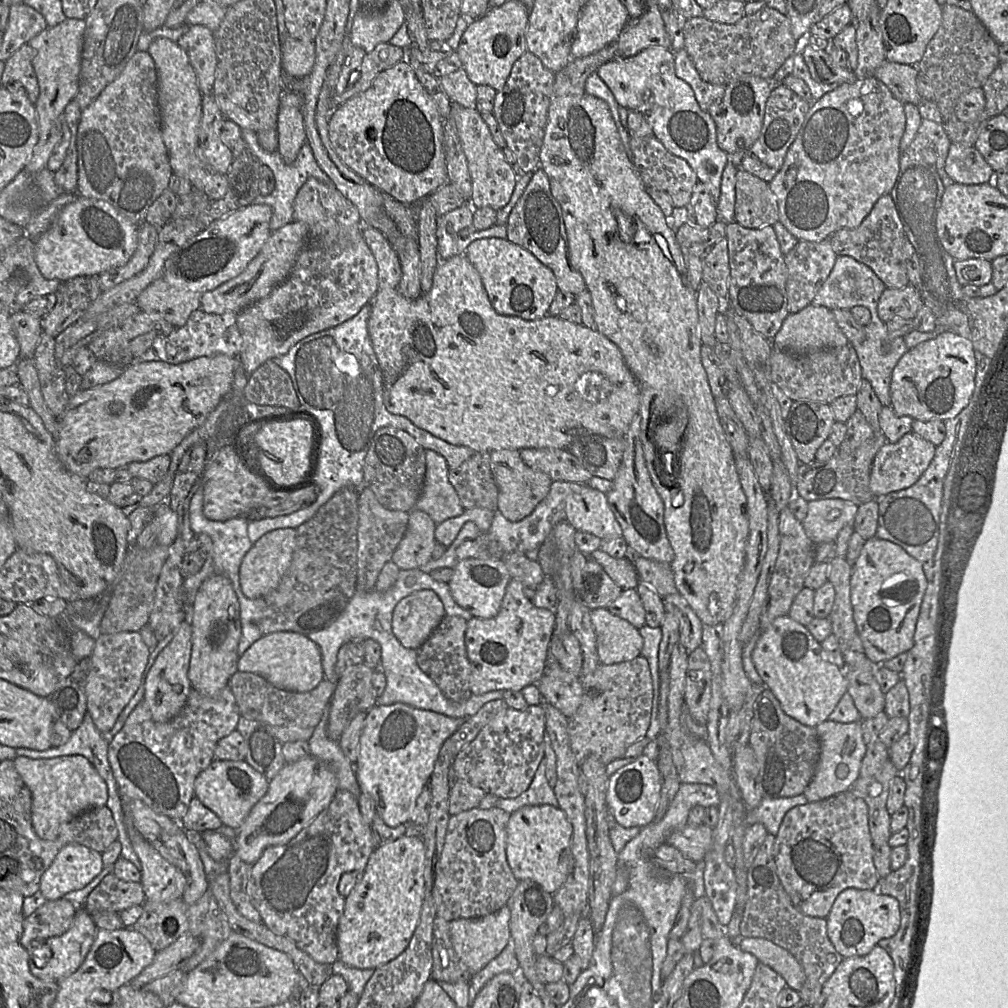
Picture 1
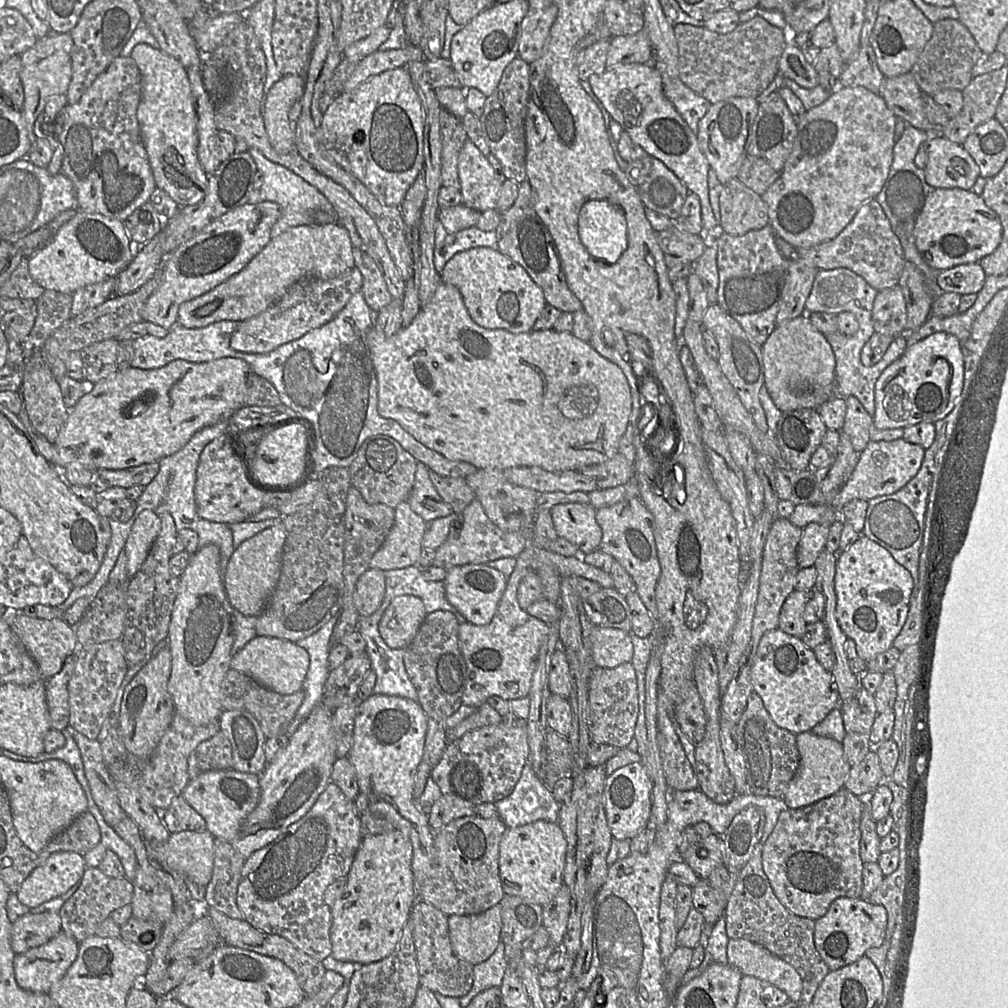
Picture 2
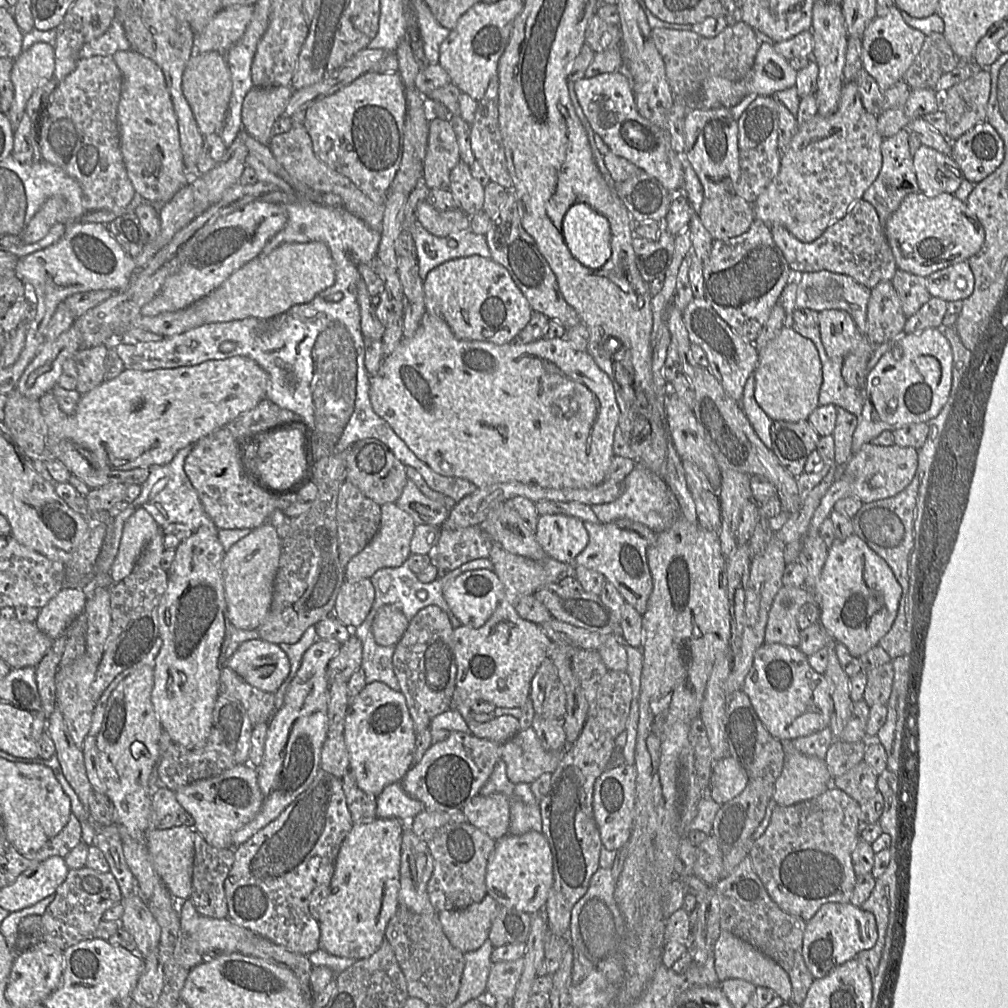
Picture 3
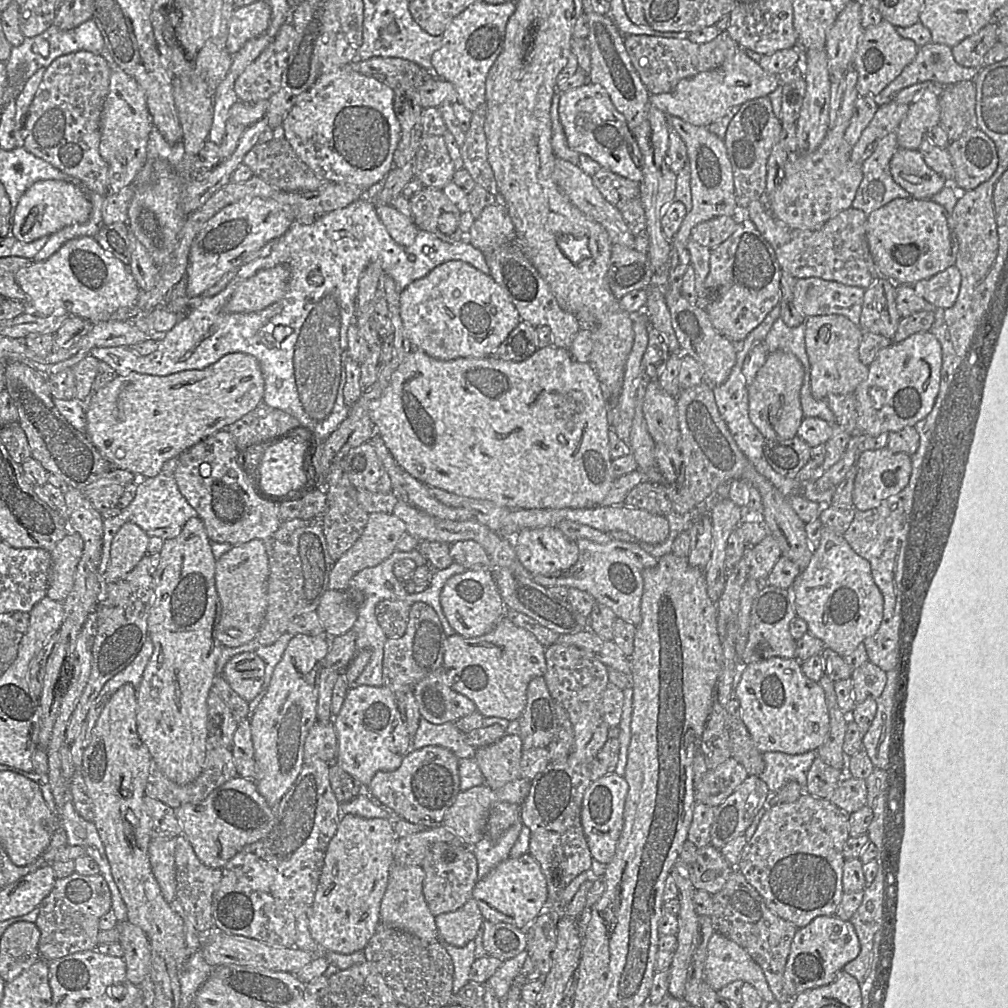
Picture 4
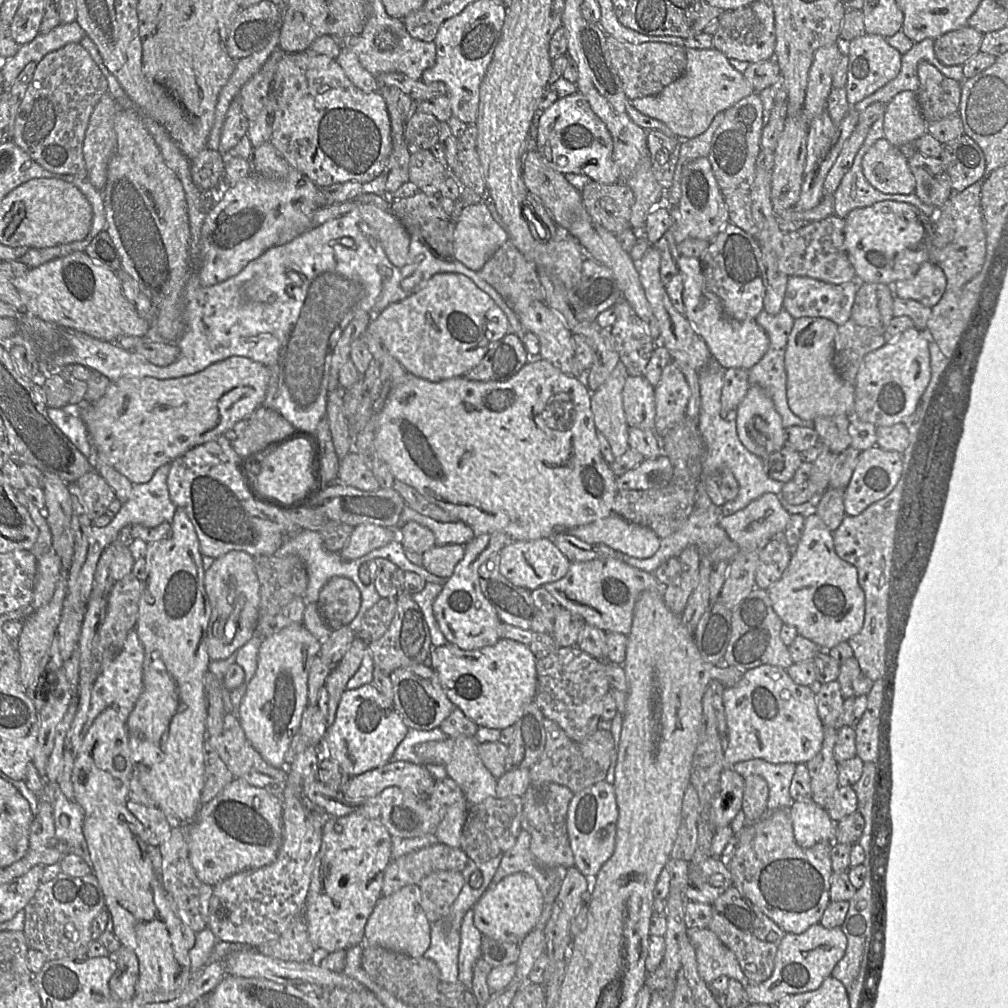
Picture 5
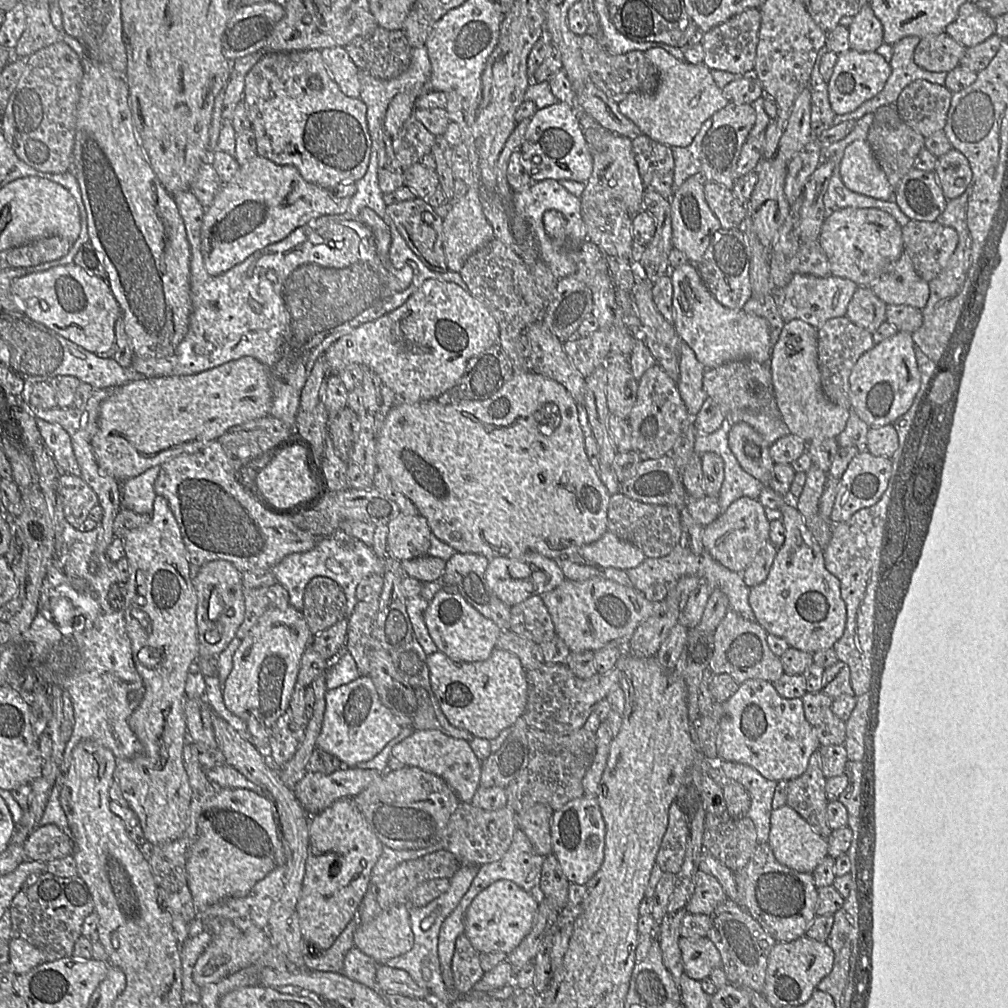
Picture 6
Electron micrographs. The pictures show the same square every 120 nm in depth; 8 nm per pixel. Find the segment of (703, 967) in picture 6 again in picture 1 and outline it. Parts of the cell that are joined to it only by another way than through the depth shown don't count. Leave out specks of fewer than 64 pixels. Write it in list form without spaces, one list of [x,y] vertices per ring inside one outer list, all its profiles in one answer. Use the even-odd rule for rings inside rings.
[[[741,938],[737,946],[742,951],[754,955],[759,963],[780,974],[785,979],[787,987],[800,991],[805,974],[802,966],[789,951],[763,938]]]

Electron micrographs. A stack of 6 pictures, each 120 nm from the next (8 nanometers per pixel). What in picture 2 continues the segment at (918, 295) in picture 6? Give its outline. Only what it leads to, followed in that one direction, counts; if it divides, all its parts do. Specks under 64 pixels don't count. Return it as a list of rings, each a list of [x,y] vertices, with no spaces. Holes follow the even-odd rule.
[[[978,262],[959,264],[939,272],[937,283],[944,292],[961,295],[978,293],[985,282],[985,272]]]

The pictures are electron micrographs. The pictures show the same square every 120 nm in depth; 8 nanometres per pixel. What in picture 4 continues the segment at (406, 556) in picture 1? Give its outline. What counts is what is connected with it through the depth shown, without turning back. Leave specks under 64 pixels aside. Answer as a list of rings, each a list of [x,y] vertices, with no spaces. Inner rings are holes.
[[[393,513],[370,514],[362,535],[339,560],[335,561],[330,573],[329,590],[348,589],[350,580],[358,572],[375,567],[389,558],[397,550],[397,544],[405,534],[405,523]]]

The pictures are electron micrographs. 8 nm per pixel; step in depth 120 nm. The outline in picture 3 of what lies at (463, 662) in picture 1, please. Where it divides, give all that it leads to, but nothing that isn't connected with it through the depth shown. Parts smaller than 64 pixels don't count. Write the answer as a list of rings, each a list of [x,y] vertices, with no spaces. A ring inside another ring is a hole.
[[[439,607],[421,609],[410,622],[393,654],[393,668],[400,691],[407,703],[416,734],[430,729],[434,717],[451,708],[456,686],[457,665],[453,649],[453,632],[448,615]]]

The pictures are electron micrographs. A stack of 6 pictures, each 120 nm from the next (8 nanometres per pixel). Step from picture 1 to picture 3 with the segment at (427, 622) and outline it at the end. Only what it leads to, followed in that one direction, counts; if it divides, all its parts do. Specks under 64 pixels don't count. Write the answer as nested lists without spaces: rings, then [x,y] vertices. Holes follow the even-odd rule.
[[[384,605],[378,611],[373,624],[372,633],[380,646],[396,646],[409,627],[410,620],[395,605]]]

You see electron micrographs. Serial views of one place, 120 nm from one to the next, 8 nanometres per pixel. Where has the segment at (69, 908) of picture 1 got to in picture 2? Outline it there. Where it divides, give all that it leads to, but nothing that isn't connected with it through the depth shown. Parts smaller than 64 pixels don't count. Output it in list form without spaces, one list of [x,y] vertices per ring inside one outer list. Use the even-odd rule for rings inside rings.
[[[59,911],[27,913],[12,923],[11,947],[15,955],[46,944],[61,933]]]

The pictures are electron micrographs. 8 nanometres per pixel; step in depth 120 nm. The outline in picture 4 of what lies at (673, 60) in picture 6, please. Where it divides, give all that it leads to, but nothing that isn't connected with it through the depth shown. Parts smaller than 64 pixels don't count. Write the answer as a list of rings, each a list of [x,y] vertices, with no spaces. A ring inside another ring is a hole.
[[[739,48],[732,50],[719,67],[682,79],[670,92],[650,95],[649,103],[667,116],[678,117],[696,126],[708,126],[732,107],[754,98],[768,96],[778,87],[778,75],[764,71],[758,61]]]

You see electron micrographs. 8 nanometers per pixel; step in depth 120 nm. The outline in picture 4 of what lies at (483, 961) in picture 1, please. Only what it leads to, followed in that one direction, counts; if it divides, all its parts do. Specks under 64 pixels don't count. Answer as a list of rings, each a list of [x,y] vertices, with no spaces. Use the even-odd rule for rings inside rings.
[[[474,899],[459,909],[435,917],[439,938],[450,945],[463,947],[477,936],[484,918]]]

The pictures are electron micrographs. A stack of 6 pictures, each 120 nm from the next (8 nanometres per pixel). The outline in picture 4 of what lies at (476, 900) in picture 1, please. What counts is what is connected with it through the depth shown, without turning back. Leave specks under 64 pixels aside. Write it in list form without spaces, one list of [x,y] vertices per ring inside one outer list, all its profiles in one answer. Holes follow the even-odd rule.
[[[436,842],[427,851],[422,867],[425,871],[423,895],[435,917],[453,912],[472,899],[473,890],[478,882],[478,864],[470,846]]]

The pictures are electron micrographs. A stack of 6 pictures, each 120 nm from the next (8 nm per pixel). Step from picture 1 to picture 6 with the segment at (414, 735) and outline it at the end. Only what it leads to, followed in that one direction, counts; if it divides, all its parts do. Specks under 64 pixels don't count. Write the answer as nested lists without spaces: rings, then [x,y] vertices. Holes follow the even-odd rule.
[[[361,675],[356,680],[330,689],[325,694],[325,712],[321,732],[316,740],[316,747],[337,757],[345,767],[357,768],[362,762],[375,758],[402,731],[393,713],[382,703],[376,686],[370,676]],[[397,904],[368,922],[359,922],[354,946],[378,964],[407,953],[414,943],[409,910],[409,904]]]

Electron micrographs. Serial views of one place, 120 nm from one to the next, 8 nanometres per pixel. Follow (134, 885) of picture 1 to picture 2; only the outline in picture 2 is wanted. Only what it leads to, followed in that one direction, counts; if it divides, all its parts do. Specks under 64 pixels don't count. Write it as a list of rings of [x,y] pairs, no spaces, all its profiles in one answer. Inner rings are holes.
[[[86,868],[76,891],[59,910],[61,933],[81,943],[96,934],[99,925],[110,917],[113,911],[130,905],[133,898],[133,882],[126,878],[111,878],[98,868]]]

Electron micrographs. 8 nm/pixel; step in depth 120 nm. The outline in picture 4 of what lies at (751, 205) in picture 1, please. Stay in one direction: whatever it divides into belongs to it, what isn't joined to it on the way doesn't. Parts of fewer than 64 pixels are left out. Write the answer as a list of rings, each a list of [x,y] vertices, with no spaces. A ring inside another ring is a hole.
[[[718,216],[701,222],[691,230],[690,239],[712,250],[734,233],[738,220],[738,216]]]

